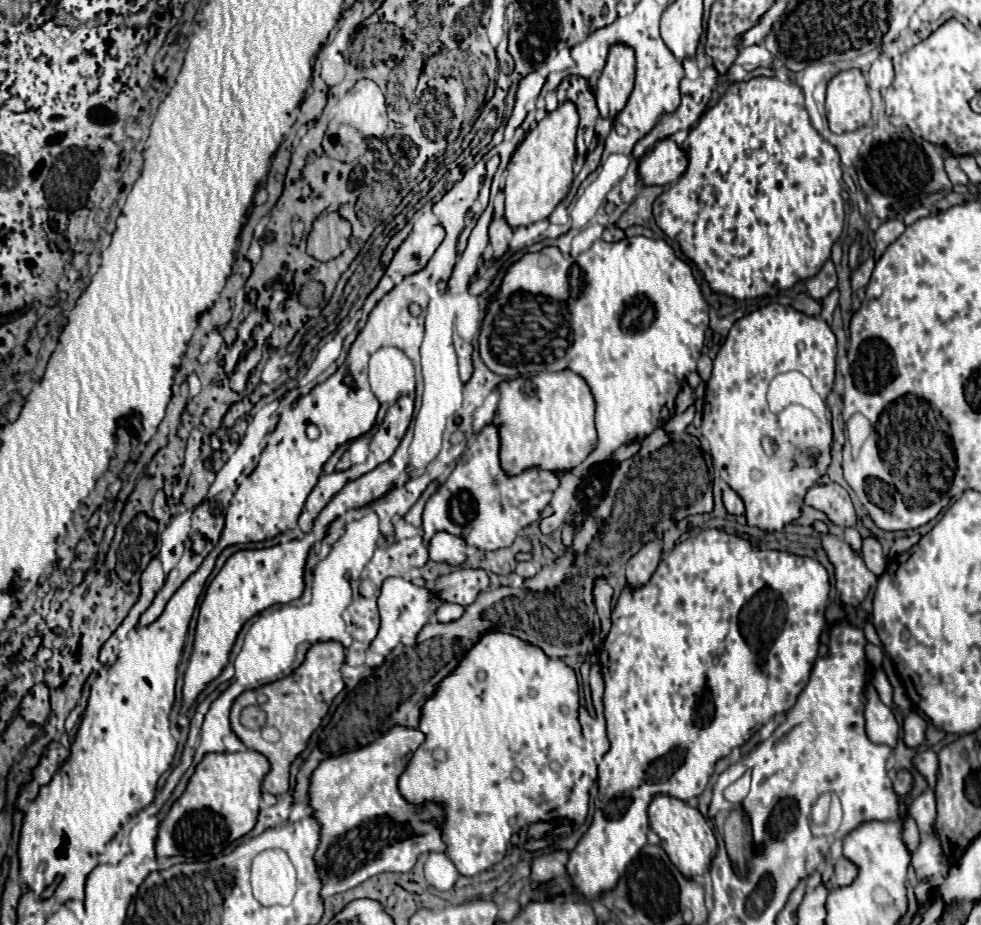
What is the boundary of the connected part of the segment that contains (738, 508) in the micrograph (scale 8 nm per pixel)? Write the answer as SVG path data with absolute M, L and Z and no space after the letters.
M726 486L722 490L722 500L724 500L724 506L730 514L744 514L744 502L740 500L740 496L732 488Z

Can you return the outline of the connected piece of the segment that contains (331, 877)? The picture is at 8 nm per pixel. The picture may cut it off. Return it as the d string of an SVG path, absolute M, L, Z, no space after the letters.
M394 726L376 742L360 750L322 760L318 768L312 772L308 780L308 800L310 800L312 816L320 824L320 844L314 860L320 882L324 884L324 888L320 890L322 898L334 896L338 892L346 892L380 872L408 872L416 864L418 854L446 850L440 830L444 820L442 806L430 802L426 802L424 806L414 806L402 798L396 784L408 760L422 742L424 742L424 734L420 730Z

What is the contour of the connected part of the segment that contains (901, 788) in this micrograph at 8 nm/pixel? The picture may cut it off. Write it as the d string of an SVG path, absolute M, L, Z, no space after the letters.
M906 770L896 772L896 778L894 778L894 790L896 790L896 794L900 796L900 800L904 798L904 794L906 794L910 788L912 788L912 776L910 776L910 772L906 772Z

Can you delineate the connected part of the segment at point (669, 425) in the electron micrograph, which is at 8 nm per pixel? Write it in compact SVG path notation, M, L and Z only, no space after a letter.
M691 405L686 412L676 414L667 421L664 425L664 429L668 430L668 432L684 432L684 428L692 422L692 418L694 418L695 413L695 406Z

